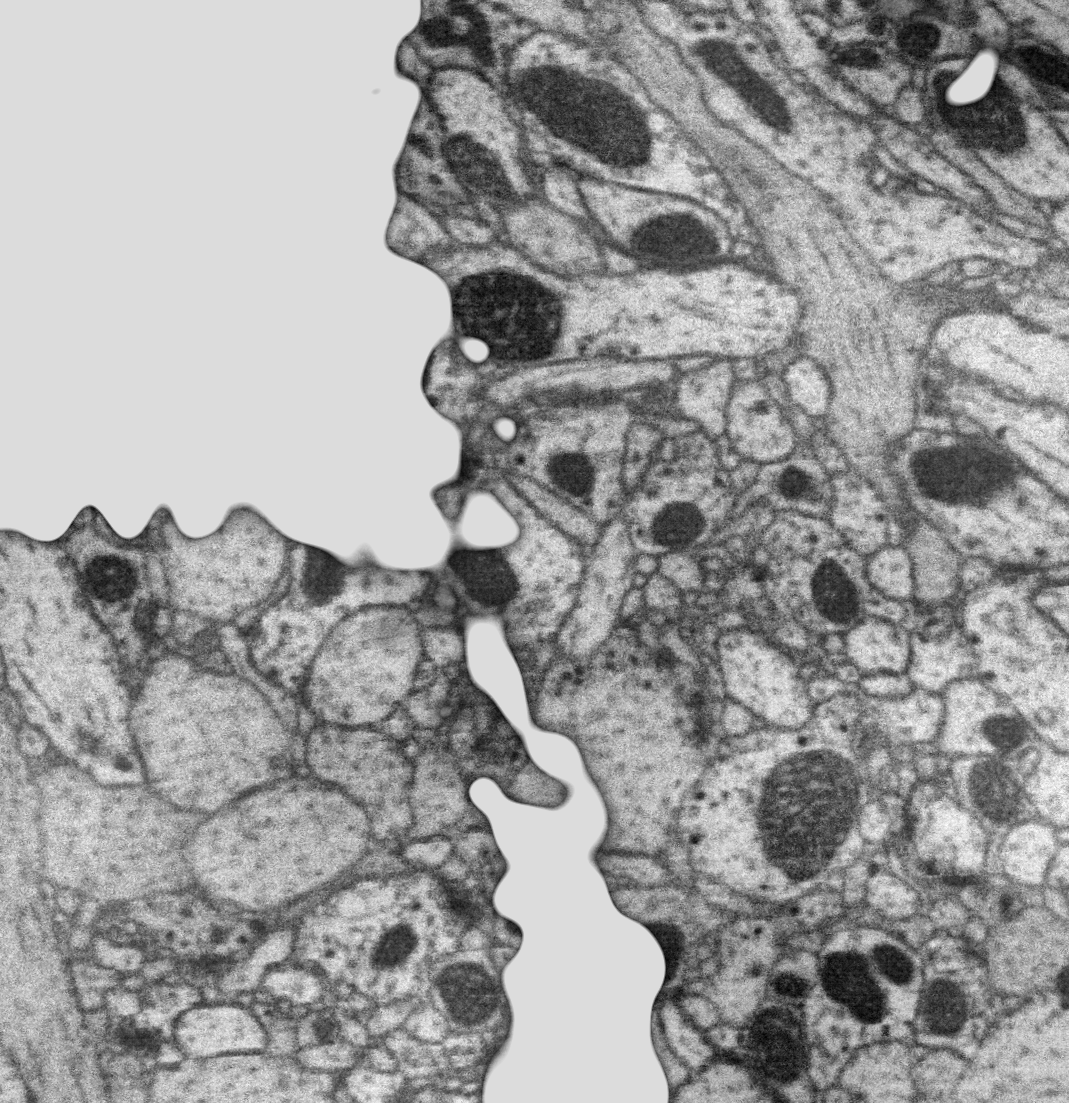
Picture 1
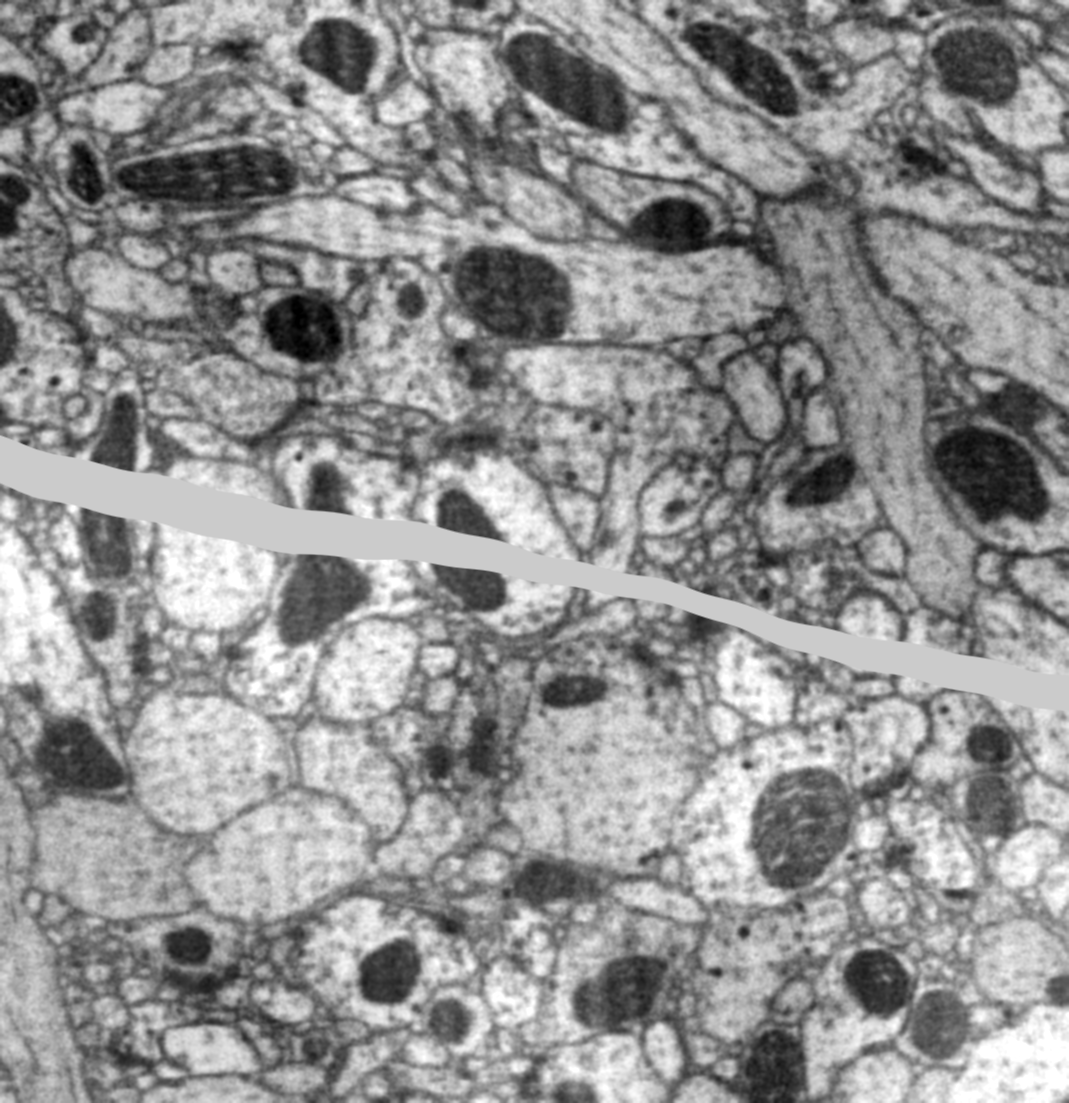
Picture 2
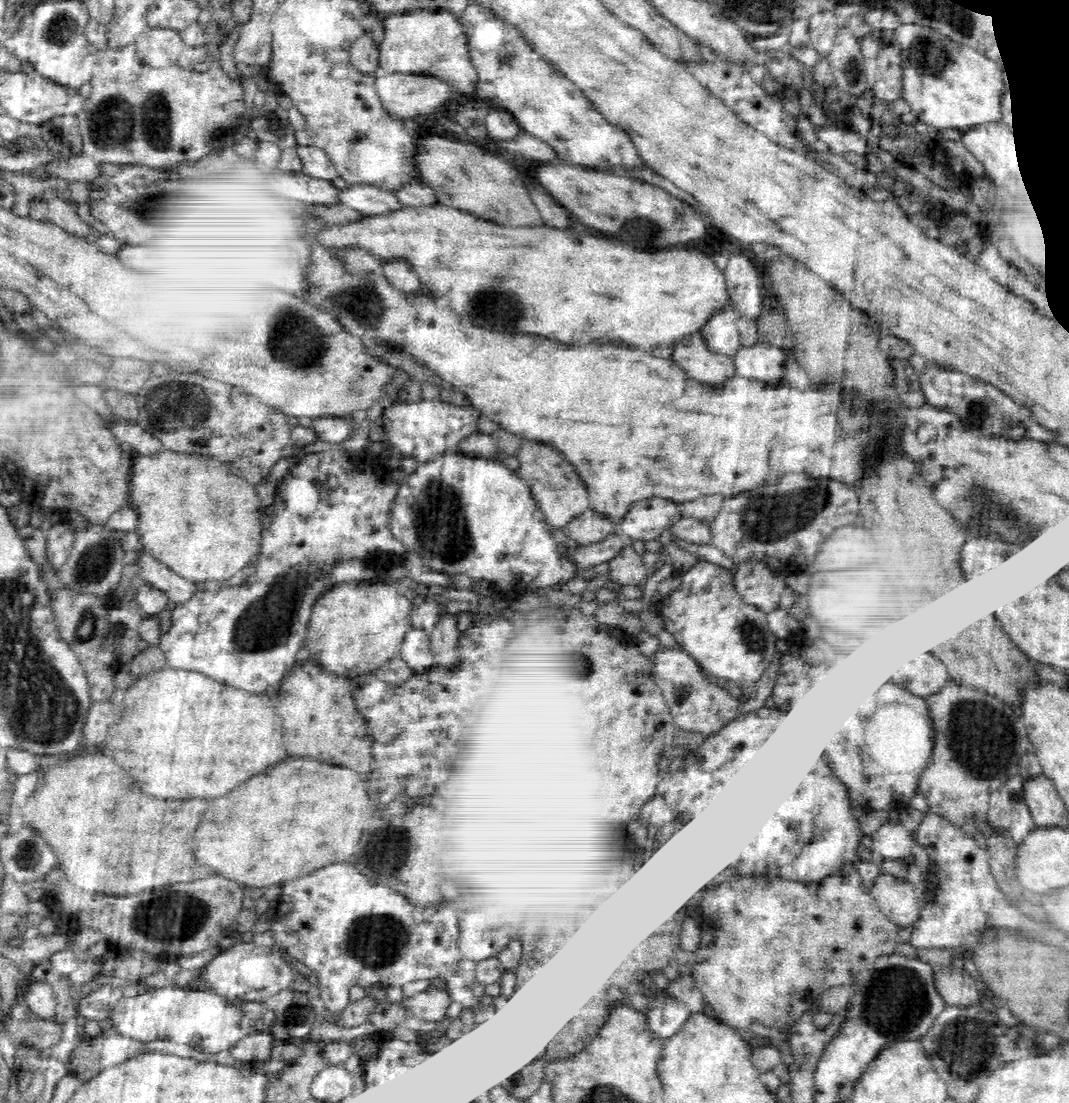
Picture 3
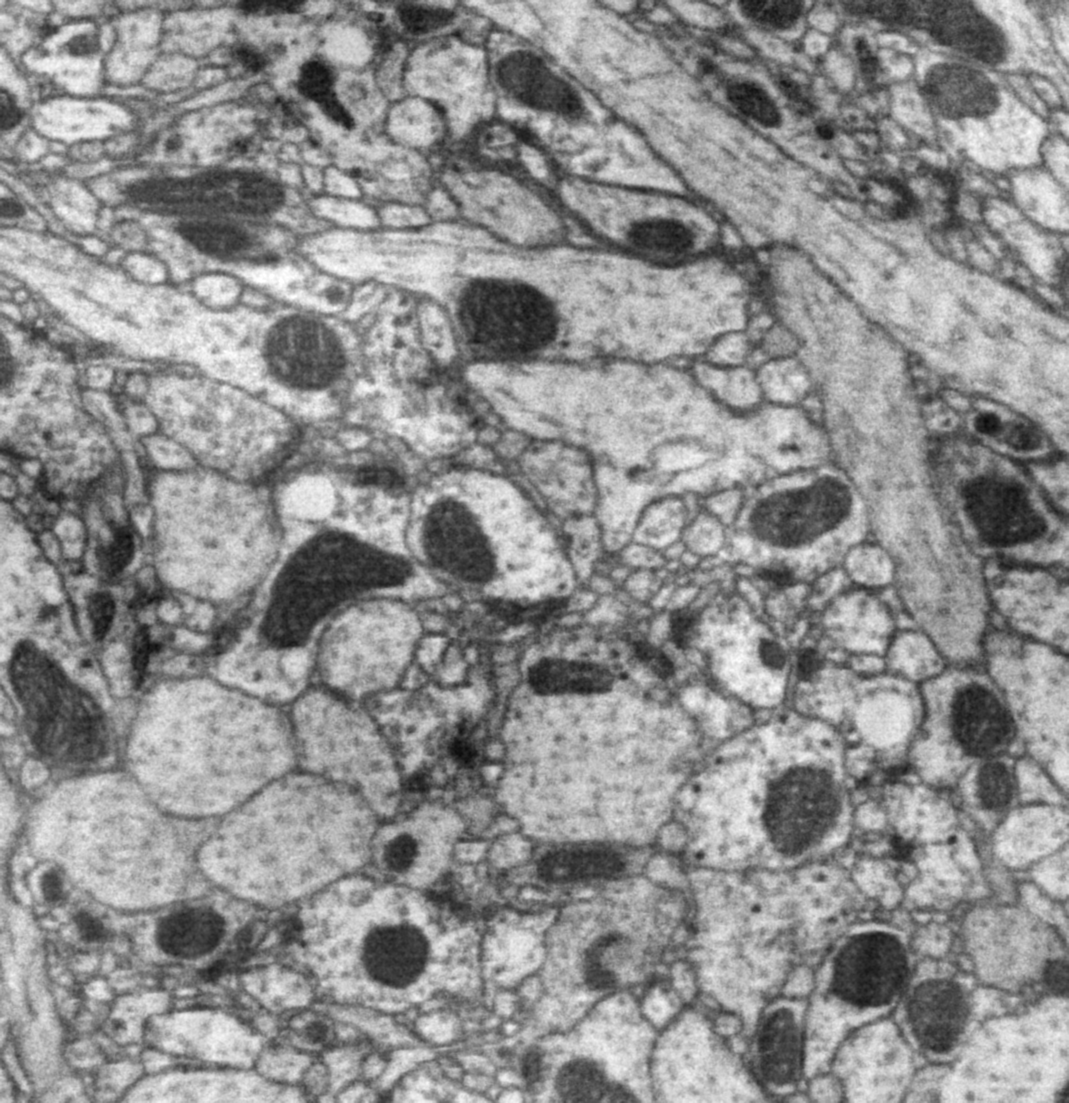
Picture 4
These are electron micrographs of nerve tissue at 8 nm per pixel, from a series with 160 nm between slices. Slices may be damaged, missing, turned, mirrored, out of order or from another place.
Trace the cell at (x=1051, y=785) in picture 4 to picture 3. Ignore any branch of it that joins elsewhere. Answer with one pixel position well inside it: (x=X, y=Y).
(x=1042, y=796)

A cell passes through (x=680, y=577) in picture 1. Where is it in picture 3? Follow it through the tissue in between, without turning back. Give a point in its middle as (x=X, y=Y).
(x=585, y=557)

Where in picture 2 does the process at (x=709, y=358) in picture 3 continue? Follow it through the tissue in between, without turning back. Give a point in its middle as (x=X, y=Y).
(x=755, y=392)

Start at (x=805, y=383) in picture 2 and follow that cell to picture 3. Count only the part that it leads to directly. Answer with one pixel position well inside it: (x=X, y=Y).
(x=763, y=363)

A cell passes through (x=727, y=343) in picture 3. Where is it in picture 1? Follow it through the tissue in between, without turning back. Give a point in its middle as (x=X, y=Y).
(x=702, y=395)

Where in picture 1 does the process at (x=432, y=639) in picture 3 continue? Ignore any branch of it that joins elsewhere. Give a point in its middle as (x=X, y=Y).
(x=427, y=708)

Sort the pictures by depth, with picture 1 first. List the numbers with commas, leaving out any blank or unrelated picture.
1, 2, 4, 3

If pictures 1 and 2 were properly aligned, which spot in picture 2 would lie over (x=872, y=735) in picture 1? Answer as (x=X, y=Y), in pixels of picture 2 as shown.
(x=869, y=749)

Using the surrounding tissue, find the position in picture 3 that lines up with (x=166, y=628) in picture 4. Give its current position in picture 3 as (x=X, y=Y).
(x=155, y=616)

